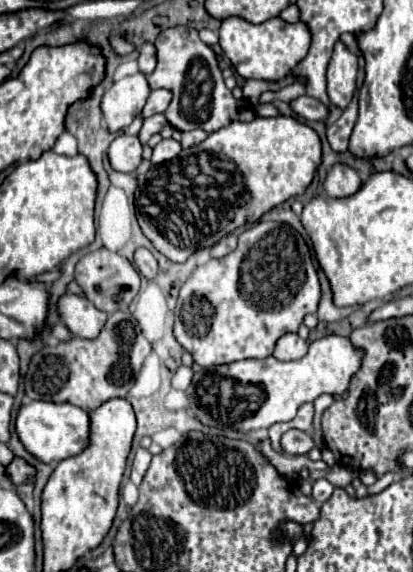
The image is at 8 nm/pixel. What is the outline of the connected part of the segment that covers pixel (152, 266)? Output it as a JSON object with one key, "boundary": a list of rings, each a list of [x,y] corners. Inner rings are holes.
{"boundary":[[[138,247],[136,253],[134,253],[134,263],[138,267],[138,271],[146,277],[146,279],[154,279],[156,273],[158,273],[158,263],[154,259],[154,255],[144,249],[144,247]]]}

